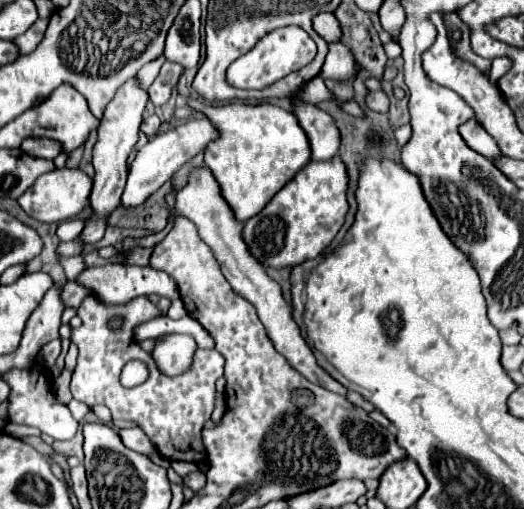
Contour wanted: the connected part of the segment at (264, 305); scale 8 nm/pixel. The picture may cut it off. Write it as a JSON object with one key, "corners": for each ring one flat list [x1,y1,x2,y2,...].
{"corners":[[195,168,193,170,193,174,189,176,189,184,181,192,177,192,177,196,175,196,173,214,189,218,197,226,199,236,213,248,213,254,221,264,223,276,227,278,227,282,233,286,233,290,237,294,247,298,257,308,259,320,263,322,269,338,273,340,275,348,289,360,289,364,297,372,301,372,309,382,319,384,319,386,323,386,331,392,337,392,341,396,347,396,345,386,341,386,335,378,329,378,329,374,325,374,325,370,321,370,321,366,317,366,317,360,313,358,313,350,307,346,307,342,303,340,303,336,299,332,299,326,291,318,291,304,287,304,283,300,281,286,275,280,271,280,265,272,265,266,261,266,261,262,257,262,249,254,249,248,245,246,245,240,241,236,243,224,237,222,233,210,227,206,223,194,221,194,221,188,209,168]]}

